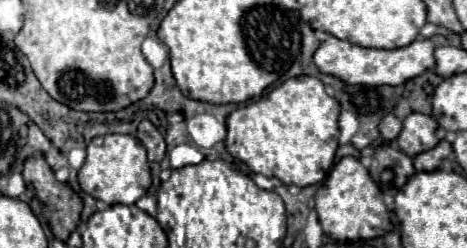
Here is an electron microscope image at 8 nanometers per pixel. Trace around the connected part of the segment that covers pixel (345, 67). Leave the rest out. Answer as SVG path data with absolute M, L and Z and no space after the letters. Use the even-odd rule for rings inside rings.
M328 36L316 50L314 62L324 74L338 76L340 80L348 84L364 84L364 86L382 86L382 84L398 86L436 66L434 42L428 38L418 38L410 46L396 48L396 50L376 50L376 48L364 48L364 46L340 40L336 36Z

